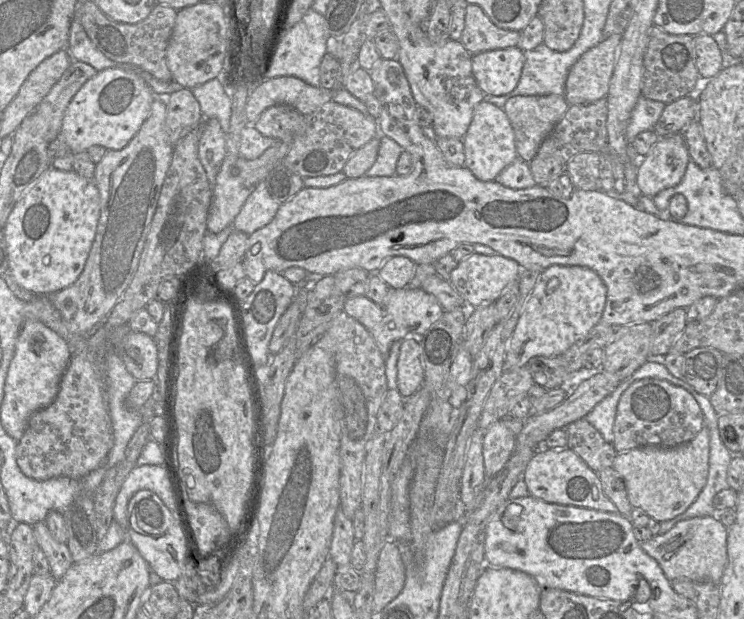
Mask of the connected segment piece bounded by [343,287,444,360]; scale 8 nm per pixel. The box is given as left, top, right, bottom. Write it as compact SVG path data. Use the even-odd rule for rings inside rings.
M421 288L391 290L386 299L376 304L365 295L347 298L343 311L361 323L373 337L380 353L386 359L393 342L407 337L420 337L442 316L444 310L437 299Z

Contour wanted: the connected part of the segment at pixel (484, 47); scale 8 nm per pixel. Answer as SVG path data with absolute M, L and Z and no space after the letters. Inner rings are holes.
M468 4L465 26L460 41L472 54L518 46L521 31L503 29L496 26L483 9L476 4Z

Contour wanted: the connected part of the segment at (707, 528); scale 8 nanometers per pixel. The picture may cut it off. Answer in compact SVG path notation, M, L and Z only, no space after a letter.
M714 513L679 521L665 534L641 541L640 546L658 562L670 581L687 579L702 583L720 583L727 565L727 535L728 528Z

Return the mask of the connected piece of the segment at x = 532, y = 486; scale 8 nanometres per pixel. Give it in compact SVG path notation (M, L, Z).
M541 447L529 461L523 477L530 495L545 502L618 513L616 505L603 491L598 472L592 470L568 447L563 449Z

